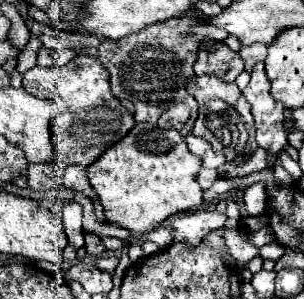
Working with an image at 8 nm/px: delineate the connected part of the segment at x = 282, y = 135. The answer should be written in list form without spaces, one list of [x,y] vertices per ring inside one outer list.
[[[259,63],[251,73],[251,83],[243,89],[243,97],[251,105],[257,129],[257,145],[269,155],[277,155],[287,145],[287,133],[283,129],[283,103],[277,103],[269,93],[269,79],[265,75],[263,63]]]

